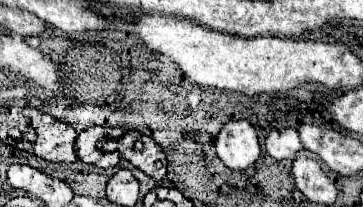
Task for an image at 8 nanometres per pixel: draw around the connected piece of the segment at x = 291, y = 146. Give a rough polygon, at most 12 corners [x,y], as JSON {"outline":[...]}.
{"outline":[[272,129],[266,151],[274,159],[292,159],[302,149],[296,129]]}

